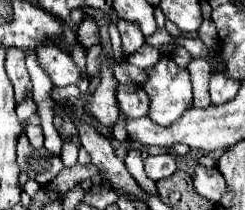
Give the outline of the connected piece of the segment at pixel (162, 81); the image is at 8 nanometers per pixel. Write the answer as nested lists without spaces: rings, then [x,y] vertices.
[[[163,54],[153,68],[145,70],[145,74],[147,74],[147,82],[141,88],[147,92],[149,102],[151,102],[149,104],[149,118],[159,126],[171,126],[193,104],[189,72],[185,68],[179,68],[169,54]]]

